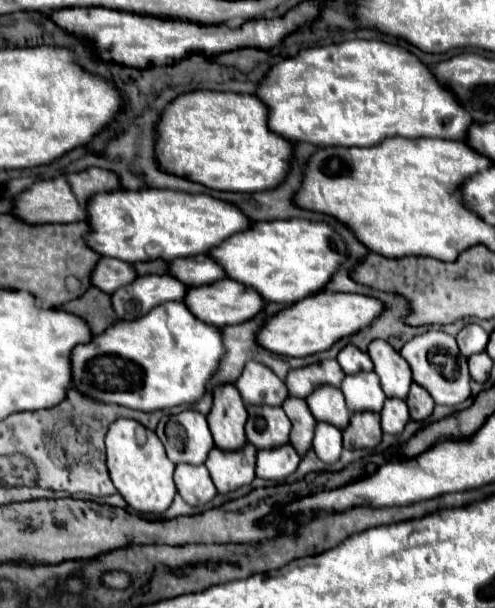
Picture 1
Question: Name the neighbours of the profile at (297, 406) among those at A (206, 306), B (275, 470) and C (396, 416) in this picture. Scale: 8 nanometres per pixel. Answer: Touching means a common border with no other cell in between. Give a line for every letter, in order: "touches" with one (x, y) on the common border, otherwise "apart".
A: apart
B: touches (294, 448)
C: apart

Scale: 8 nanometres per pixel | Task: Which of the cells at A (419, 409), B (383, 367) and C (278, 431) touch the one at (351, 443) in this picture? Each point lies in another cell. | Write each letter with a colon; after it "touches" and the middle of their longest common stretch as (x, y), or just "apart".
A: apart
B: apart
C: apart

